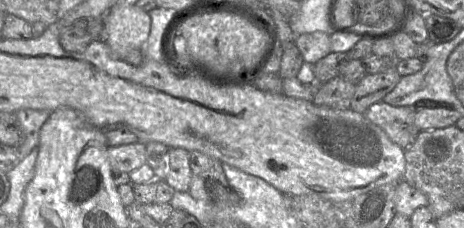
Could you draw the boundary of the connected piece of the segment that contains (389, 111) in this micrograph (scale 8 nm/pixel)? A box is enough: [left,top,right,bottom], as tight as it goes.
[364,101,420,149]

